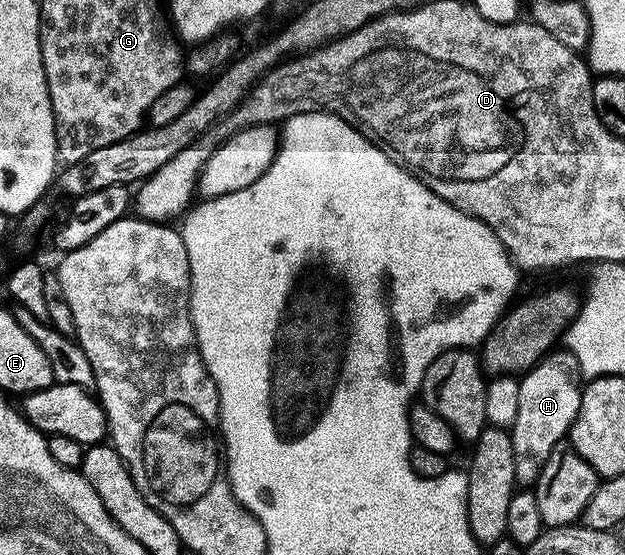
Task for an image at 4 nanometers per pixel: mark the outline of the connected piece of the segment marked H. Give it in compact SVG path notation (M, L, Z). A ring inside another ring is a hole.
M562 353L540 362L519 383L521 409L517 424L509 431L509 449L513 456L517 456L517 468L539 468L546 475L556 457L555 449L568 441L573 424L581 412L583 390L575 383L577 363L570 353Z

